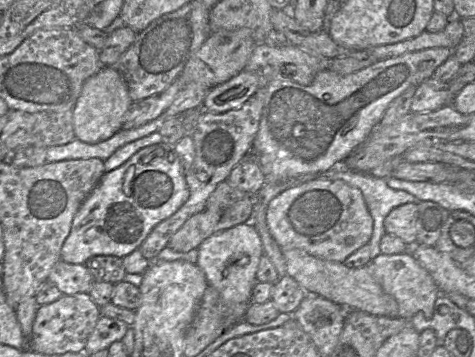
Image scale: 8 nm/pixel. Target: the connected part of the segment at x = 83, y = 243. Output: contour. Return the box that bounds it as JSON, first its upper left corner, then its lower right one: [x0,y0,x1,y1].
[60,143,188,264]

